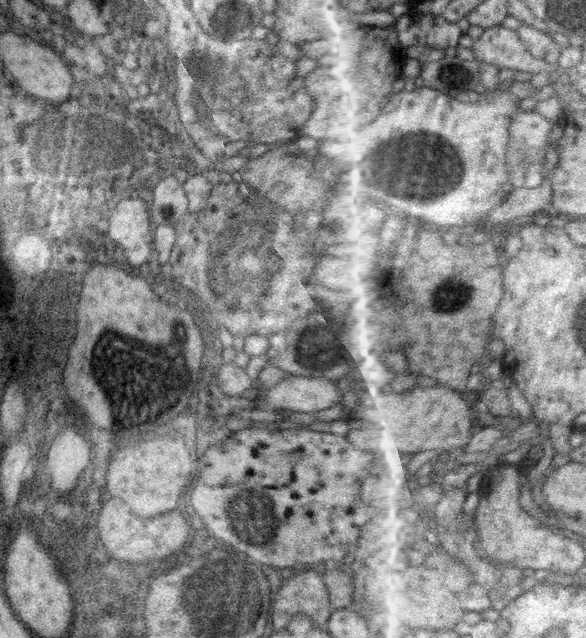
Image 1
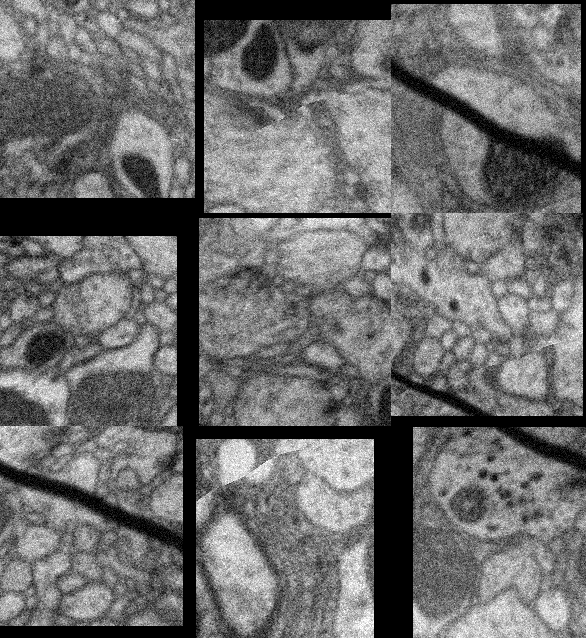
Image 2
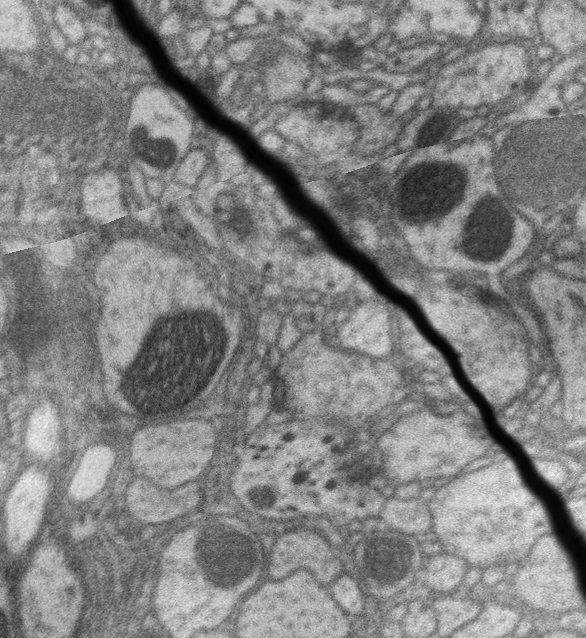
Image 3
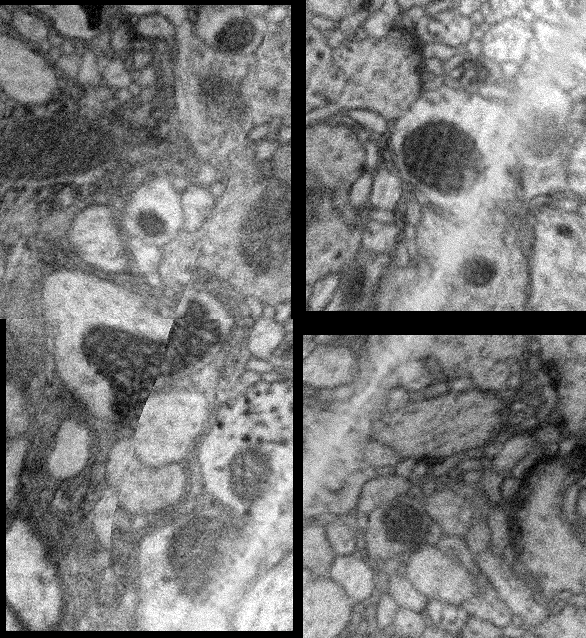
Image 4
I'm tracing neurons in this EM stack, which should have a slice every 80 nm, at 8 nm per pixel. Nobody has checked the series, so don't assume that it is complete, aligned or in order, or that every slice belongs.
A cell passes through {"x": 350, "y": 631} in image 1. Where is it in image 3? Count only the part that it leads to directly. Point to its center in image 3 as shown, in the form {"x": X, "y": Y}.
{"x": 346, "y": 594}

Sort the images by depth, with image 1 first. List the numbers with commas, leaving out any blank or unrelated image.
1, 4, 2, 3

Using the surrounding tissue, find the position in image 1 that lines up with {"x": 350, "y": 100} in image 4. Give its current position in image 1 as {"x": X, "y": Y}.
{"x": 317, "y": 129}

